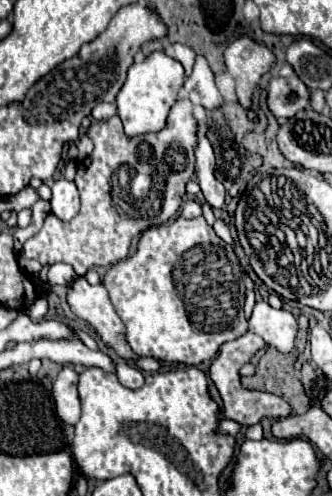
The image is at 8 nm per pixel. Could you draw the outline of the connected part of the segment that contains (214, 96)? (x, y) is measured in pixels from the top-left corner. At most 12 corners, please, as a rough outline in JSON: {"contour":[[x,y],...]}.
{"contour":[[203,55],[185,79],[193,105],[215,111],[223,97]]}

